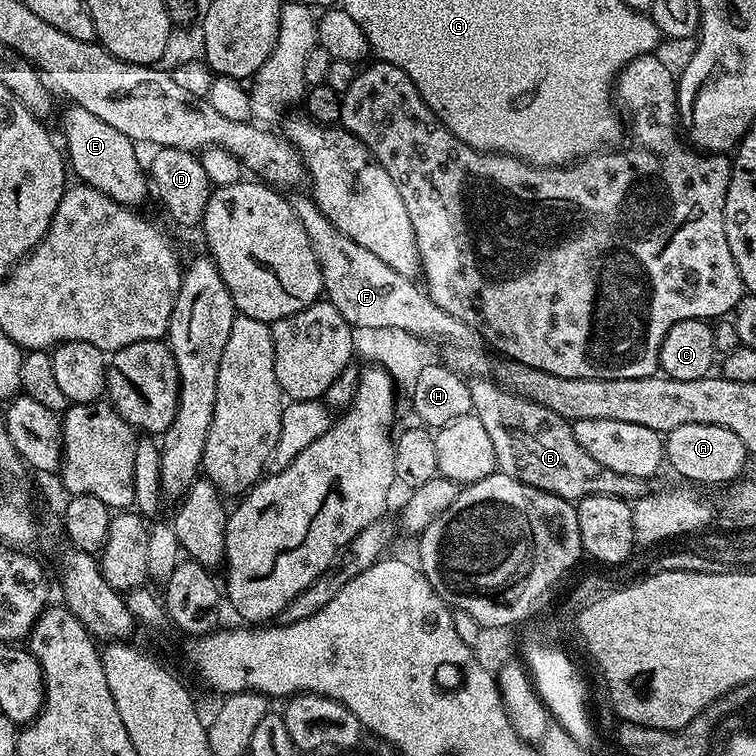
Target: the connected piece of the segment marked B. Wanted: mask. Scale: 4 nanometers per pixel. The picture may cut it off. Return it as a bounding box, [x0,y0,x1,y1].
[468,376,649,502]

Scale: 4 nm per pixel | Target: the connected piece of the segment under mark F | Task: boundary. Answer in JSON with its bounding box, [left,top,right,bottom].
[291,195,482,348]

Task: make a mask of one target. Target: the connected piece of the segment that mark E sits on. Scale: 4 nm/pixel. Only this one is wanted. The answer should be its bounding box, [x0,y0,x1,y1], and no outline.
[60,103,150,209]

